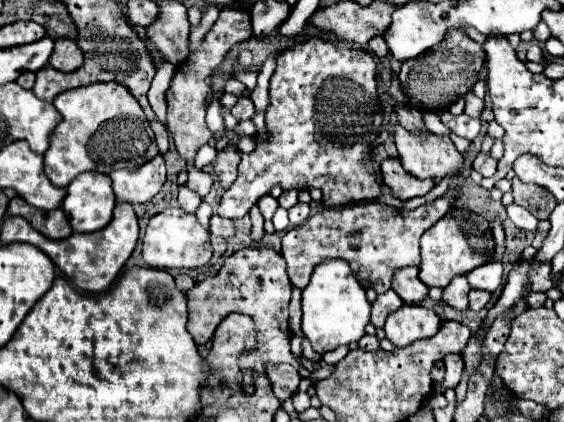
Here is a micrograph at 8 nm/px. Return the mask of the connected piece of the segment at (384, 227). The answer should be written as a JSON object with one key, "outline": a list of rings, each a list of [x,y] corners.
{"outline":[[[447,191],[443,197],[433,203],[425,203],[413,211],[389,207],[379,201],[351,203],[341,209],[329,209],[315,213],[305,223],[287,229],[281,237],[281,255],[287,261],[287,275],[293,287],[305,289],[311,277],[311,271],[319,261],[327,257],[347,259],[351,271],[363,287],[371,287],[377,293],[391,289],[393,275],[403,267],[419,267],[419,239],[421,235],[435,225],[453,205],[455,191]]]}

